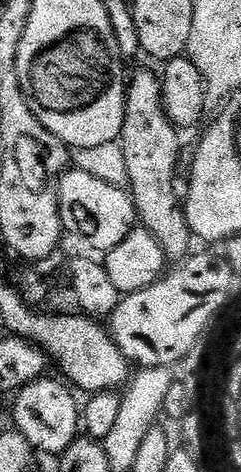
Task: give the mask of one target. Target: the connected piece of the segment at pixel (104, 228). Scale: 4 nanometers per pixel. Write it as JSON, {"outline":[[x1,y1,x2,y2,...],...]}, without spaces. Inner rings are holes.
{"outline":[[71,168,58,180,60,216,63,228,68,235,76,234,84,238,95,250,106,252,117,248,131,230,136,229,137,215,135,202,124,187,105,184,105,180,96,180,89,172]]}

